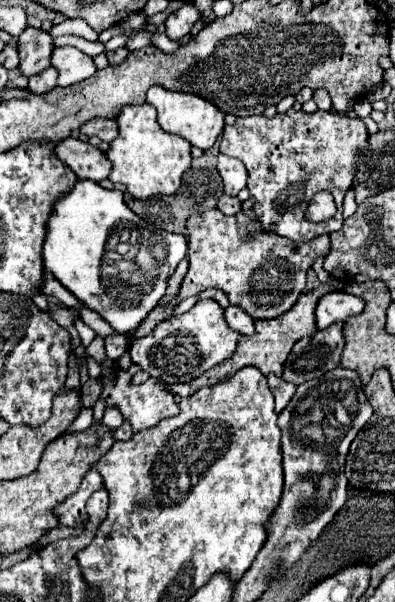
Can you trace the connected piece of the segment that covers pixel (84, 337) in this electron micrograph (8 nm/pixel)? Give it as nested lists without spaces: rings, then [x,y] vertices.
[[[78,317],[75,321],[74,321],[74,325],[78,331],[78,334],[80,336],[80,340],[81,340],[81,344],[84,347],[87,347],[92,341],[93,339],[96,337],[96,333],[89,328],[80,317]]]

